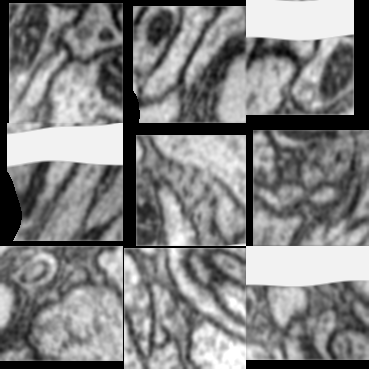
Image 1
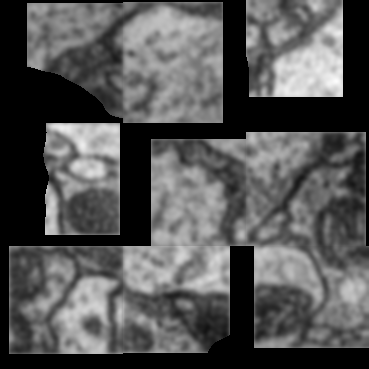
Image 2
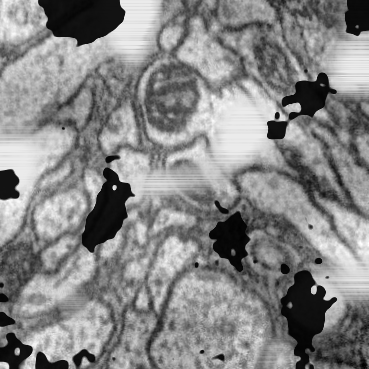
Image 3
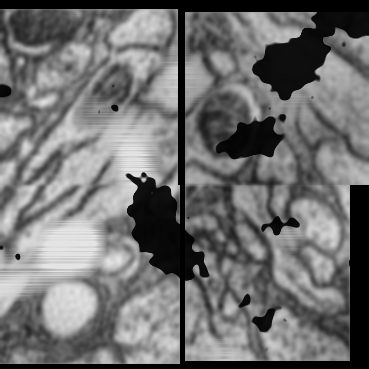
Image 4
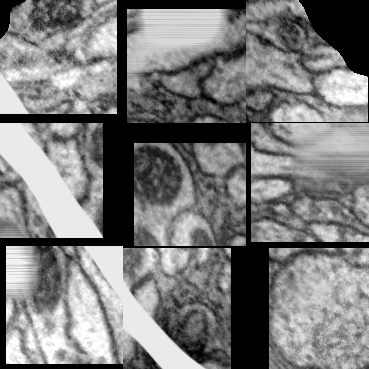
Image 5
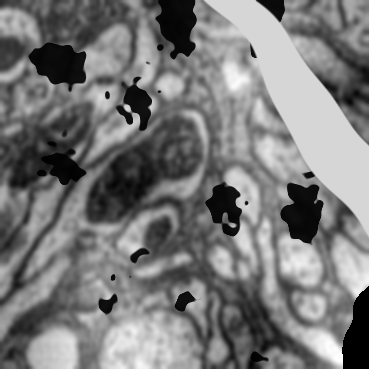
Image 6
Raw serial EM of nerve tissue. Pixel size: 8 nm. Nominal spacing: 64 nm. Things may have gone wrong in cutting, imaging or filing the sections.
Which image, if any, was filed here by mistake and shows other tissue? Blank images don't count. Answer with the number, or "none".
2

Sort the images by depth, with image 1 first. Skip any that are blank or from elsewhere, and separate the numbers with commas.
1, 3, 4, 5, 6

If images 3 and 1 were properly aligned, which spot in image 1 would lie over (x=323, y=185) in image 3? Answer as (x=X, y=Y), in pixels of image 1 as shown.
(x=102, y=204)

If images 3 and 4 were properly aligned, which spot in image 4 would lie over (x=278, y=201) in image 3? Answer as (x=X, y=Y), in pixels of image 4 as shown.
(x=110, y=204)

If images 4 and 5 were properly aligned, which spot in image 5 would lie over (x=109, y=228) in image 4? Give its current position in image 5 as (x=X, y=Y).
(x=164, y=315)

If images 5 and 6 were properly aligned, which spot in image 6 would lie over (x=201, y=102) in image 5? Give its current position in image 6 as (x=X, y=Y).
(x=257, y=157)

